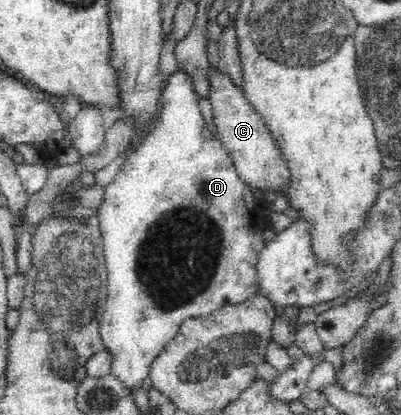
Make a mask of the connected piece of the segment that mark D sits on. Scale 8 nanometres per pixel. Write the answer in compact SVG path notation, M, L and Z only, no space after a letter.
M174 72L168 78L154 128L105 186L104 200L96 210L96 222L104 240L108 289L100 318L100 337L102 346L110 351L110 375L122 380L130 394L142 386L153 360L184 320L208 316L226 304L238 304L260 294L255 264L266 244L260 234L267 227L267 220L258 214L252 187L238 176L224 145L208 129L197 96L192 79L185 72Z

